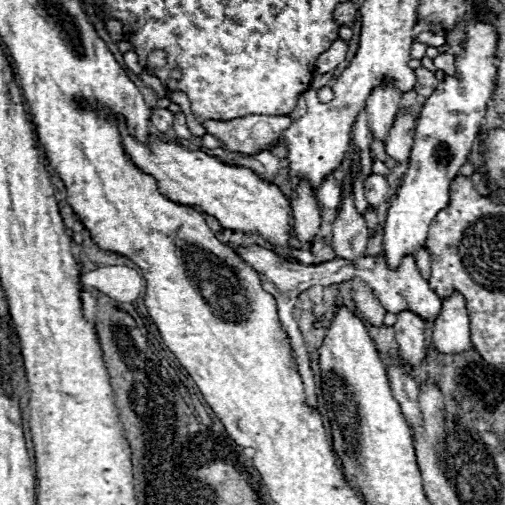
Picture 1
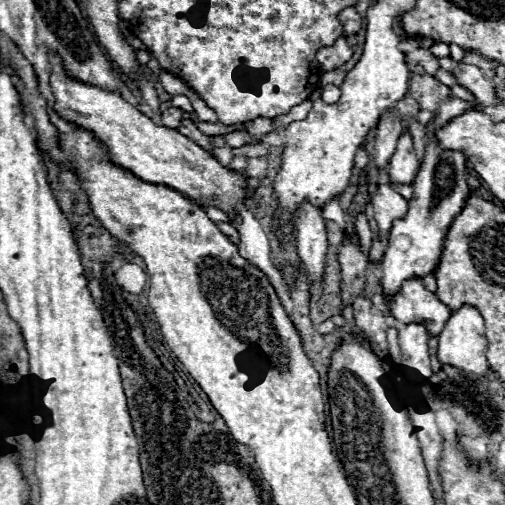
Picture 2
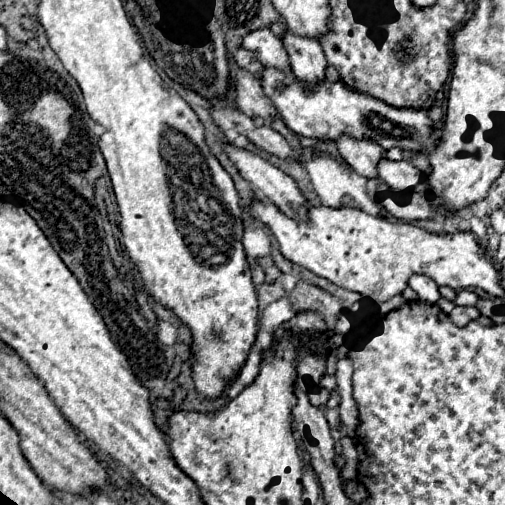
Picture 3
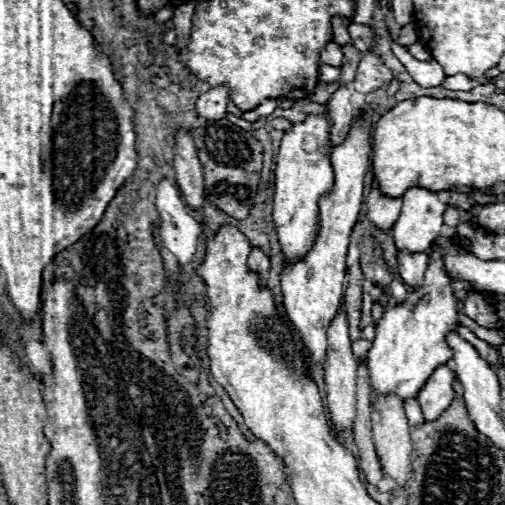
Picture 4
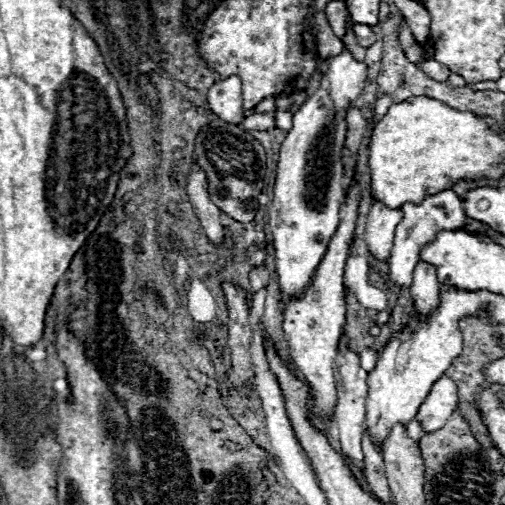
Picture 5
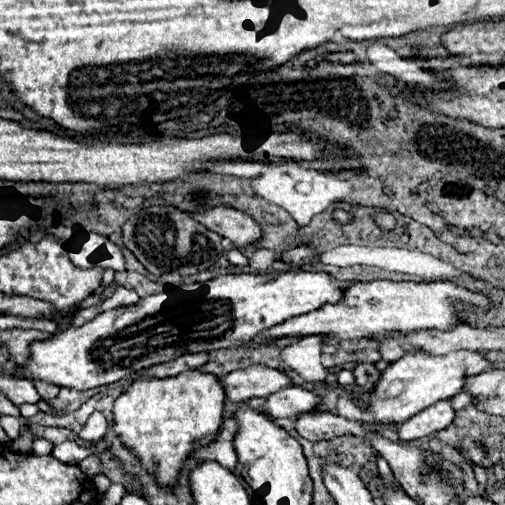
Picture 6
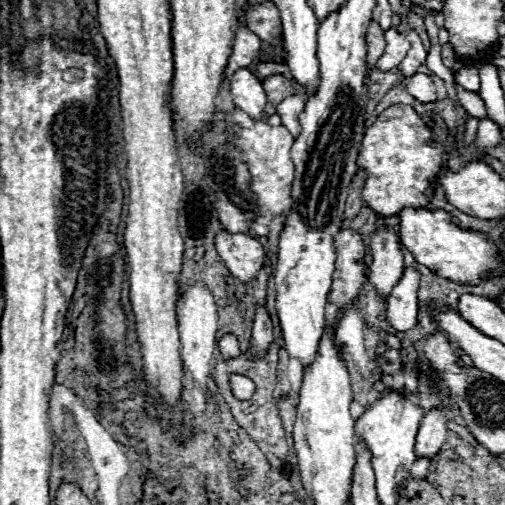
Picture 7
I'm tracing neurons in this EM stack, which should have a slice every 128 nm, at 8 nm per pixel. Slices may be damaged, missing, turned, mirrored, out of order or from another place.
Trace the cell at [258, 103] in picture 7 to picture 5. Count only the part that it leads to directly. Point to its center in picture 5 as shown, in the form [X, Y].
[224, 99]

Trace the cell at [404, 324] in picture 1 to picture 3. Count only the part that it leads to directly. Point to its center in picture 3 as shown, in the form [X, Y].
[268, 45]

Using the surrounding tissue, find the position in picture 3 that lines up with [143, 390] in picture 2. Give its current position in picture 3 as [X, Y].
[76, 254]

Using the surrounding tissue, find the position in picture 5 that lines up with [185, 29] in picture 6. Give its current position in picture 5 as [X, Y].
[24, 205]

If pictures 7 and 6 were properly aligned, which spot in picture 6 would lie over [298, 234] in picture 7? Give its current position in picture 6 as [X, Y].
[237, 299]

